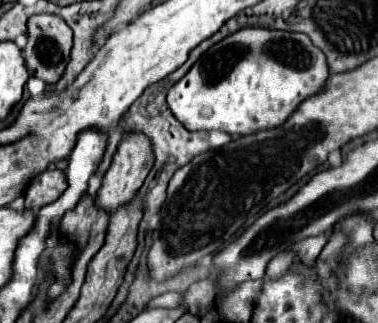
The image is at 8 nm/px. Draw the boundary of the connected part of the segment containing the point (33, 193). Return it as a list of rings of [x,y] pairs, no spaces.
[[[48,168],[42,174],[34,176],[24,192],[24,204],[28,210],[38,212],[42,206],[58,200],[62,192],[68,188],[66,176],[58,168]]]

